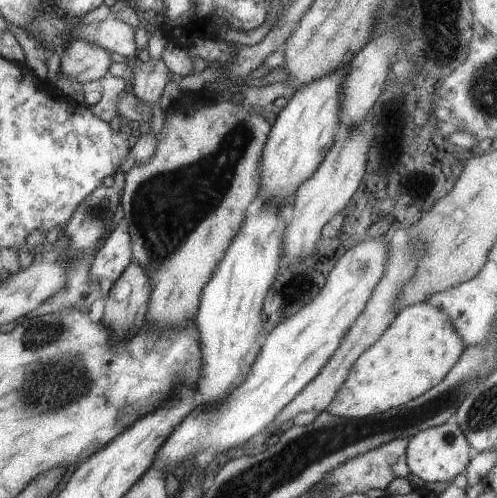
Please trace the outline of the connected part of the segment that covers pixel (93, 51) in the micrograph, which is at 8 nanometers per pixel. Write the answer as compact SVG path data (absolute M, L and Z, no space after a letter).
M79 39L72 41L60 58L59 72L81 85L101 79L109 73L112 62L117 60L107 50Z

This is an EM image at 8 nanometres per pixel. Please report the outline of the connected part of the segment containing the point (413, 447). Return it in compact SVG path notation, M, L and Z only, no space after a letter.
M444 423L418 431L409 438L405 461L414 476L427 482L451 482L460 473L464 473L474 453L458 424Z

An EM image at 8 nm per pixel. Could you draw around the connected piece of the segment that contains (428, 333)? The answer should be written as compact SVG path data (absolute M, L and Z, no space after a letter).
M426 302L408 305L353 362L348 378L326 412L335 417L359 419L404 406L436 386L456 364L465 347L452 319L442 309Z

